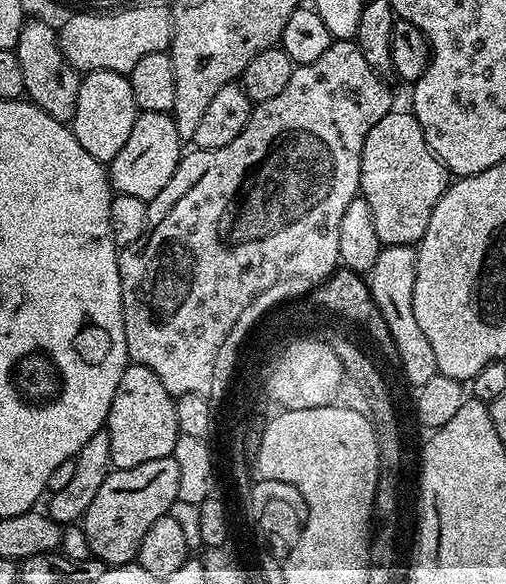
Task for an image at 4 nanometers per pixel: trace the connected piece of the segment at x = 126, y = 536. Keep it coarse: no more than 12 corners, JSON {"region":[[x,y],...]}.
{"region":[[173,457],[112,469],[81,519],[108,567],[139,557],[169,514]]}

